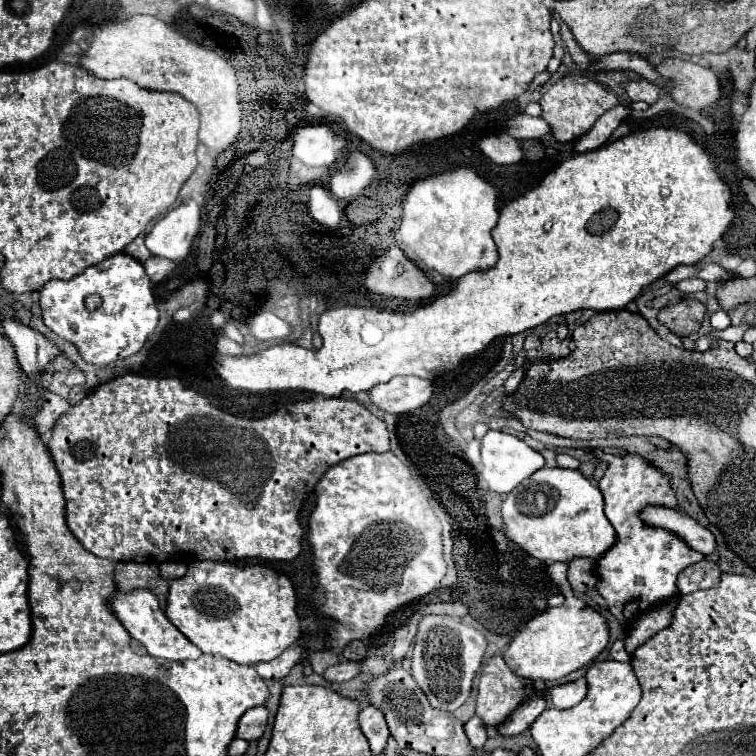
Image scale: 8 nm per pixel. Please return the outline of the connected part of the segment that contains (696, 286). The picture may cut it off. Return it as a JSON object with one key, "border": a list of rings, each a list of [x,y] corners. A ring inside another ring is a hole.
{"border":[[[699,278],[681,280],[681,282],[677,282],[677,288],[679,288],[681,292],[701,292],[701,290],[705,290],[705,282],[699,280]]]}

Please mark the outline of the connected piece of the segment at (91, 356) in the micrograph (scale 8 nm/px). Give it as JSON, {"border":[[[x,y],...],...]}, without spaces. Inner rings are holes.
{"border":[[[125,252],[89,266],[71,280],[51,280],[43,284],[39,290],[39,304],[45,326],[59,338],[77,346],[83,360],[95,366],[113,364],[139,352],[159,320],[159,310],[145,270],[141,262]],[[91,294],[101,298],[101,306],[95,310],[85,306],[85,300]]]}

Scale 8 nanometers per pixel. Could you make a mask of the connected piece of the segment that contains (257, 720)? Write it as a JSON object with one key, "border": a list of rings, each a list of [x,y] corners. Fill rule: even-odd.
{"border":[[[255,706],[251,710],[247,710],[247,714],[243,714],[243,718],[239,718],[239,724],[237,724],[237,738],[243,738],[243,740],[259,740],[263,730],[265,730],[265,724],[267,724],[267,708],[265,706]]]}

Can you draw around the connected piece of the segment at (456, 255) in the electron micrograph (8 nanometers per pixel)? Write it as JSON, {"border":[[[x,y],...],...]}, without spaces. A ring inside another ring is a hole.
{"border":[[[457,166],[453,170],[441,172],[441,174],[431,174],[427,178],[421,178],[413,182],[409,188],[409,194],[403,200],[403,216],[401,216],[401,226],[399,232],[395,232],[397,245],[407,255],[415,261],[423,271],[435,271],[443,276],[451,278],[461,278],[469,272],[483,270],[495,264],[497,260],[497,246],[491,238],[491,230],[499,218],[497,210],[497,192],[489,182],[485,182],[473,168],[467,166]]]}

